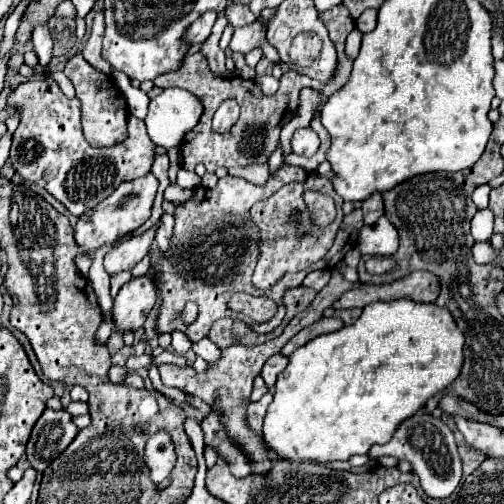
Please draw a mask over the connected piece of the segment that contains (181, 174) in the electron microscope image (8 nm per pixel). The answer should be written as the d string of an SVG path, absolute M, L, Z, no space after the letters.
M184 168L178 170L178 176L176 176L176 184L180 188L188 188L188 190L194 190L200 186L200 176L196 172L188 172Z

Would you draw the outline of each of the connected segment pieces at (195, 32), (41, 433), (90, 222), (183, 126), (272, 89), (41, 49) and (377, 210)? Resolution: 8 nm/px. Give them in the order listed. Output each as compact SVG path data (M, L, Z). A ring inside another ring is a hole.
M208 10L206 14L202 14L186 32L186 40L192 42L192 44L198 44L198 42L206 42L206 38L210 36L212 32L212 26L216 22L216 12L214 10Z
M50 408L34 424L30 440L26 444L26 458L36 472L42 472L52 458L56 458L78 434L72 424L72 416L66 410L54 412Z
M148 174L130 182L122 182L106 200L102 200L94 210L82 214L78 218L78 224L74 228L74 240L76 244L92 254L94 250L98 250L100 246L110 246L114 244L118 238L134 232L136 228L140 228L148 218L150 218L150 210L154 204L154 196L156 196L156 188L158 188L158 180Z
M168 88L150 100L146 130L156 146L166 150L178 146L186 132L190 132L202 116L202 102L188 90Z
M258 76L258 78L256 78L256 84L262 88L262 92L264 92L266 96L276 94L276 90L278 90L278 80L276 80L274 76Z
M46 24L34 26L34 30L32 30L32 44L34 44L34 52L38 56L40 66L44 68L44 74L50 76L48 64L52 60L52 38L50 38L50 32L48 32Z
M374 194L372 198L362 202L362 212L364 212L364 224L374 224L382 214L384 214L384 202L380 194Z

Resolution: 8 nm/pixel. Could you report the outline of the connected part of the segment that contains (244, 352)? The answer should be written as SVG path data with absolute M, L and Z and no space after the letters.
M332 272L332 278L328 282L328 286L324 286L320 292L318 292L318 298L304 310L300 312L298 316L292 318L292 322L284 328L284 332L270 340L270 342L264 342L260 346L230 346L230 348L224 348L220 358L212 364L208 364L206 372L196 372L192 366L160 366L160 374L162 374L162 382L166 386L174 386L174 388L180 388L182 392L188 392L196 398L202 398L206 404L210 404L212 410L218 410L220 412L220 418L222 418L222 426L228 434L228 438L232 438L240 448L242 452L252 460L252 474L268 474L270 468L272 468L272 460L268 458L266 454L266 446L262 442L262 436L258 432L254 432L252 428L248 428L246 424L246 406L252 402L250 400L250 390L252 390L252 384L254 384L254 378L260 374L264 362L272 356L272 354L278 354L282 350L282 346L294 336L298 334L302 328L310 326L312 322L316 322L318 318L322 318L322 312L326 308L330 308L334 304L336 298L340 298L346 290L350 290L352 284L346 282L340 272Z

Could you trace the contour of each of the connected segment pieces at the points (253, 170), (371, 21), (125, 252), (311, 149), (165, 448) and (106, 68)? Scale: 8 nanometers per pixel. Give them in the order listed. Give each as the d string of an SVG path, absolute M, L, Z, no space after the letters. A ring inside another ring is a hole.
M250 164L246 168L230 168L228 170L230 176L238 176L238 178L246 178L248 182L254 182L256 186L264 186L268 182L268 166L266 164Z
M373 8L366 9L360 18L355 21L356 28L358 28L362 33L367 33L372 31L377 24L378 11Z
M158 224L150 230L146 230L144 234L132 236L132 238L124 240L122 244L110 248L104 256L106 272L112 276L112 274L118 274L124 270L132 270L148 254L150 244L152 244L154 234L156 234L156 228L158 228Z
M298 128L294 132L294 136L292 136L292 150L294 150L294 154L314 156L318 146L320 146L318 134L312 128Z
M158 430L158 434L150 436L150 440L146 442L144 460L146 466L150 468L150 480L154 484L160 484L172 472L176 454L174 454L172 438L170 434L166 434L166 430Z
M96 10L92 32L85 41L81 53L84 59L92 64L96 70L110 74L110 64L102 58L102 34L104 34L104 12Z

